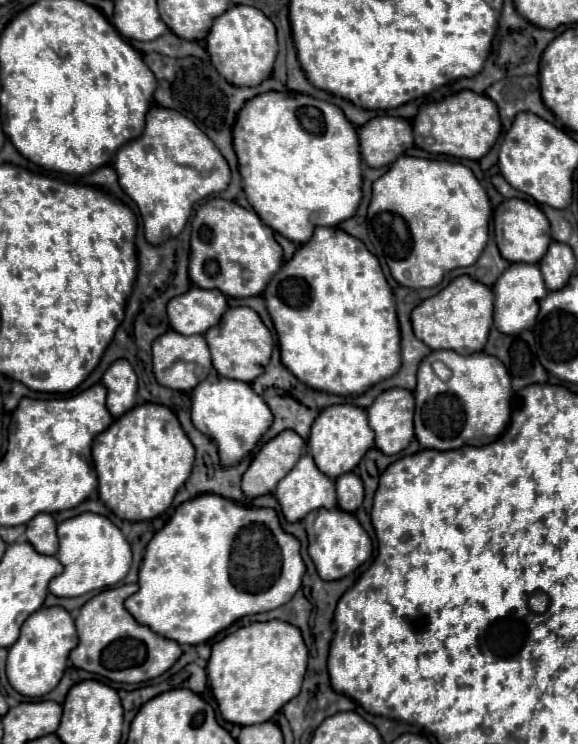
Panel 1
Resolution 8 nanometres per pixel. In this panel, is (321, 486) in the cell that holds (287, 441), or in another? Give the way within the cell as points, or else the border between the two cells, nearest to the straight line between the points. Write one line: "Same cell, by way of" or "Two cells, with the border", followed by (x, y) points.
Two cells, with the border (273, 493), (277, 488), (278, 482), (294, 468), (301, 455), (306, 451)

